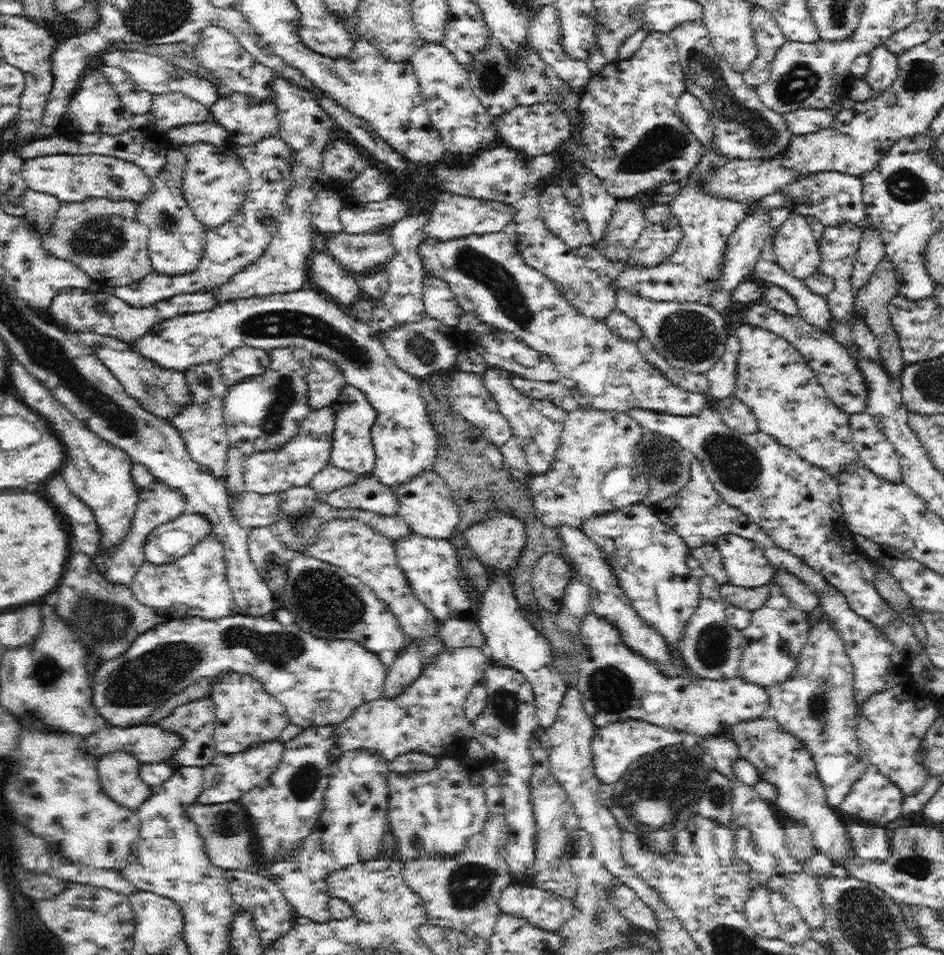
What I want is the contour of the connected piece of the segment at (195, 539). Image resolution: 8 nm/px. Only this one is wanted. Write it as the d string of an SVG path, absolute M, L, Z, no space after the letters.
M186 513L150 533L145 544L146 558L156 564L170 564L188 554L212 532L212 521L206 515Z

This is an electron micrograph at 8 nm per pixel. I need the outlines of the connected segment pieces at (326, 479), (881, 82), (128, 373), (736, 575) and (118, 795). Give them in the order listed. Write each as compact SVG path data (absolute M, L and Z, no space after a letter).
M329 464L322 472L315 474L311 484L315 486L320 497L326 498L330 493L354 486L364 479L374 479L374 481L382 483L373 472L364 473L355 470L344 470L339 466Z
M882 42L882 44L874 46L868 56L870 57L868 72L863 80L876 90L885 90L896 78L899 55L890 50L885 42Z
M103 344L96 347L95 352L108 369L118 377L117 379L125 386L127 392L154 414L162 418L171 418L176 412L180 412L180 406L184 406L184 402L188 402L188 387L184 372L172 370L172 368L166 369L151 359L146 359L134 349L118 351L118 349L112 349L112 346Z
M726 534L716 538L713 545L720 553L730 583L750 588L771 582L773 565L754 541Z
M118 750L101 755L100 783L104 793L121 806L138 811L153 797L154 791L142 776L144 762L137 754L126 750Z

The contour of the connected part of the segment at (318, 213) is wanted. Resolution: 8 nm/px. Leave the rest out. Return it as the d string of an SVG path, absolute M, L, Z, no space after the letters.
M322 189L311 204L312 221L318 234L344 234L338 212L342 208L342 201L338 193Z

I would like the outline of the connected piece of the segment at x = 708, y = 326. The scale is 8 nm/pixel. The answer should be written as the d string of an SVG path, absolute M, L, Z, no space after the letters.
M618 294L618 311L628 315L640 326L643 337L676 372L704 376L712 371L727 351L728 339L734 334L725 313L698 302L652 301L632 294Z

